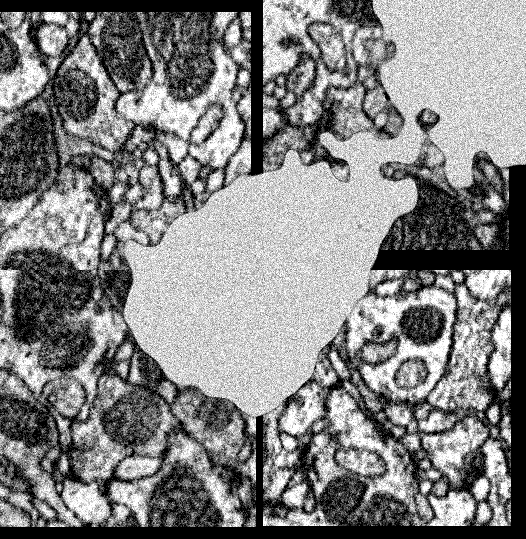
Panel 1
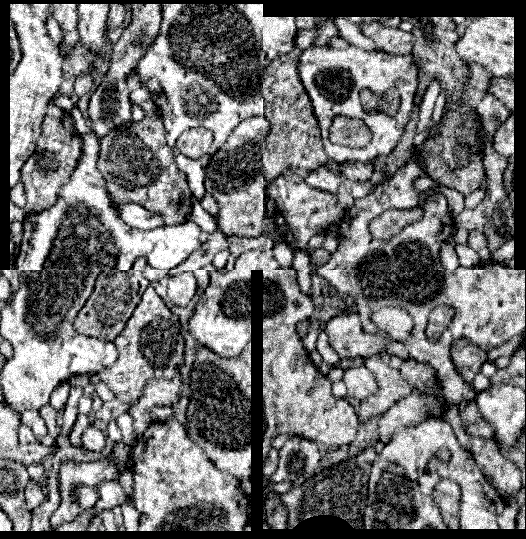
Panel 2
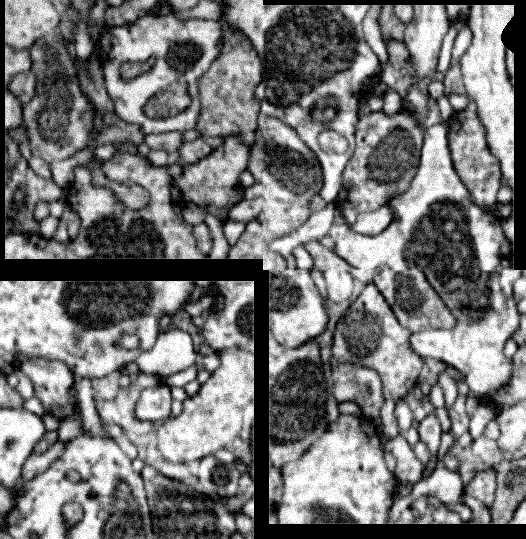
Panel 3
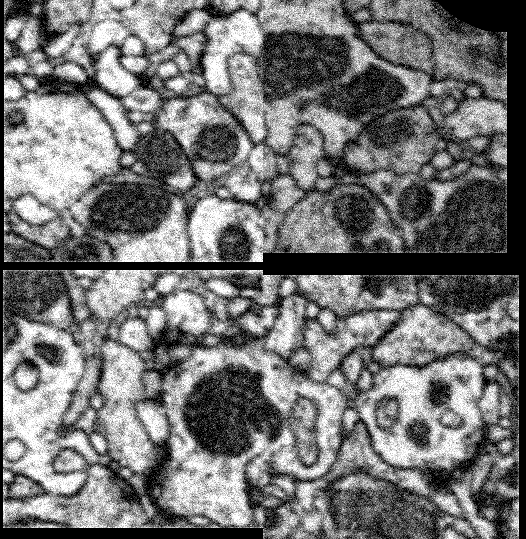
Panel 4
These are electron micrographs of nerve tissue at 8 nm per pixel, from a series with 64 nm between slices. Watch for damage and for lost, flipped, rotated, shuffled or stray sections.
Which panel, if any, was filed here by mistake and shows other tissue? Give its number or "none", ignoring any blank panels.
none

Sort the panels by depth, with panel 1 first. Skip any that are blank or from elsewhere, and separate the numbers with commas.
1, 2, 3, 4

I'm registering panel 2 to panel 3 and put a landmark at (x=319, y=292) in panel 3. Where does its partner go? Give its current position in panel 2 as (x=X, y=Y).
(x=199, y=298)

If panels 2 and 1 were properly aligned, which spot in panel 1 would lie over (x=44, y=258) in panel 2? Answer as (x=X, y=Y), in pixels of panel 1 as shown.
(x=219, y=511)

